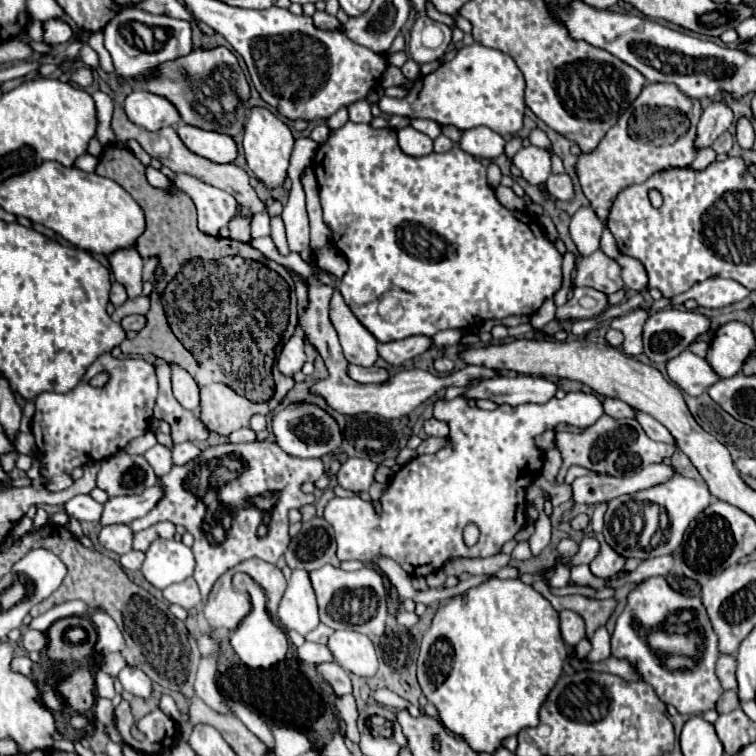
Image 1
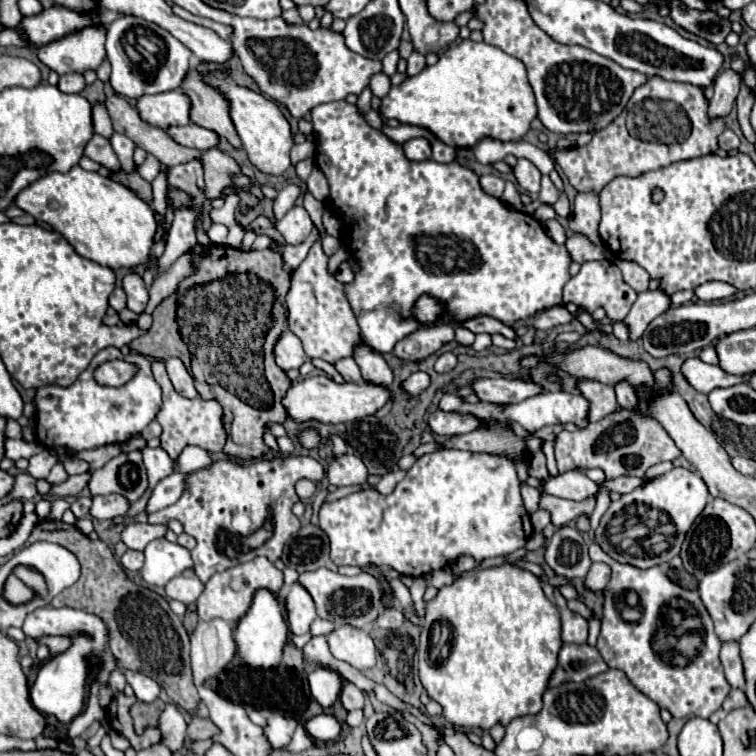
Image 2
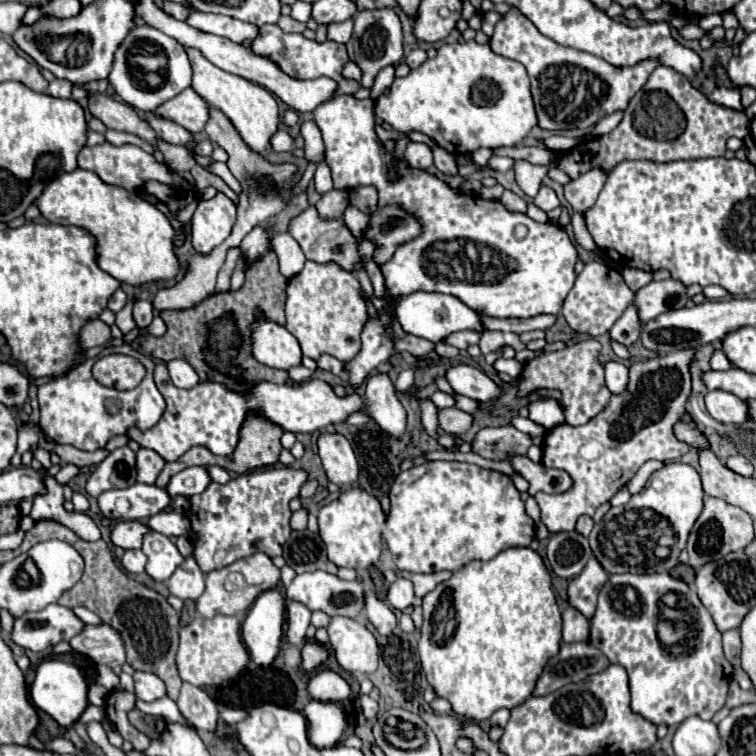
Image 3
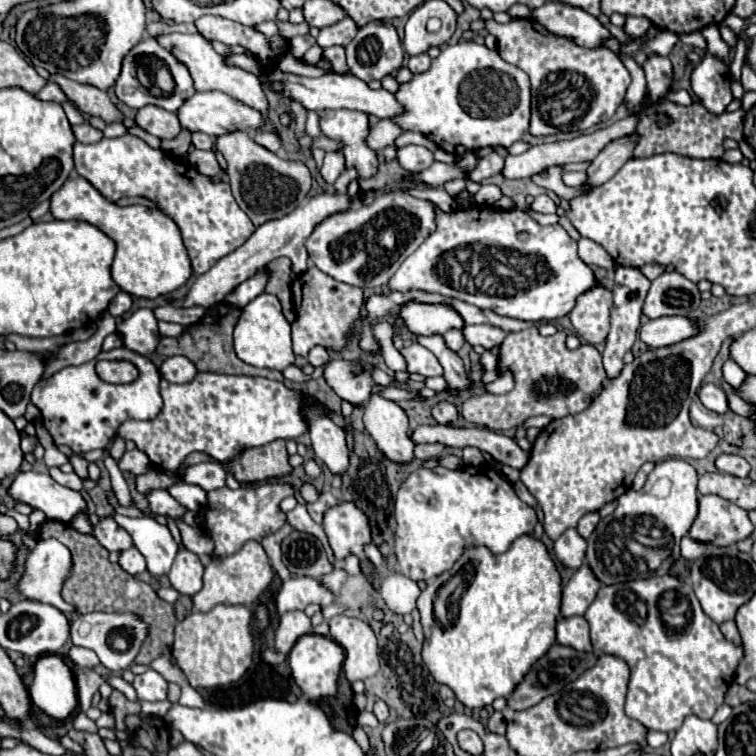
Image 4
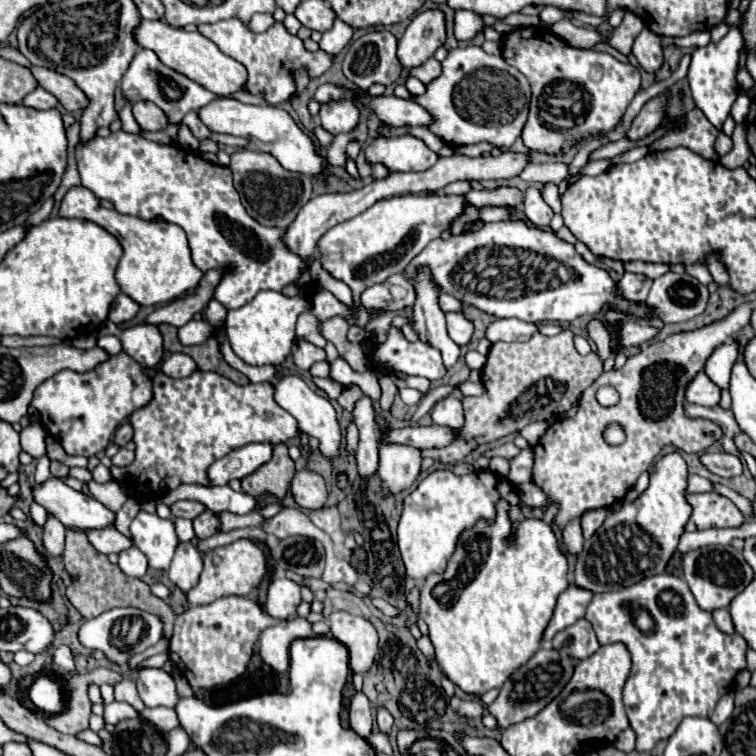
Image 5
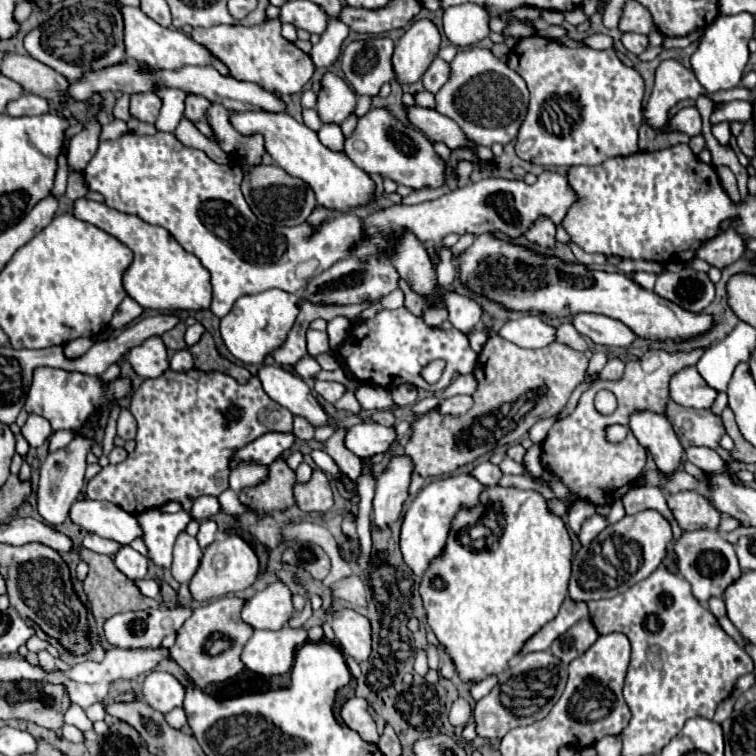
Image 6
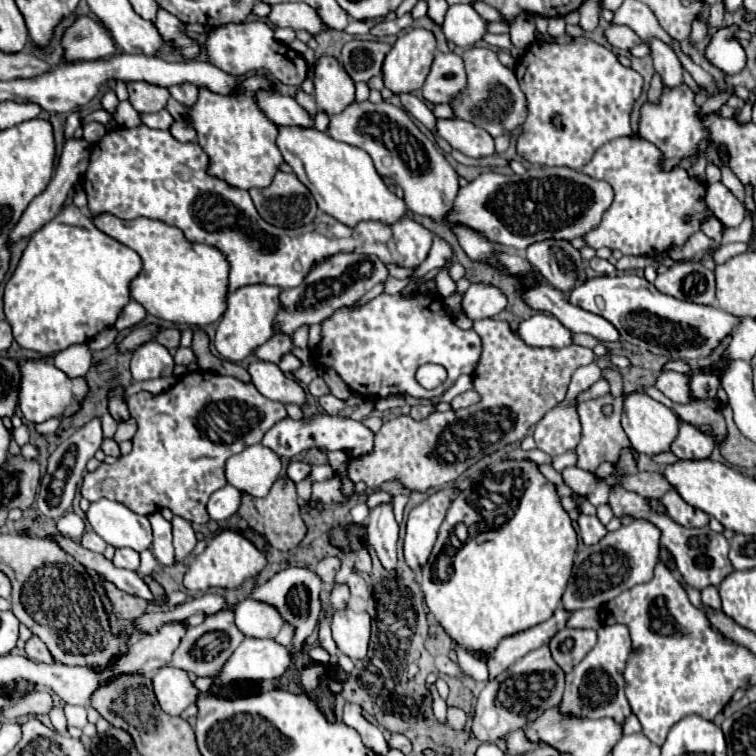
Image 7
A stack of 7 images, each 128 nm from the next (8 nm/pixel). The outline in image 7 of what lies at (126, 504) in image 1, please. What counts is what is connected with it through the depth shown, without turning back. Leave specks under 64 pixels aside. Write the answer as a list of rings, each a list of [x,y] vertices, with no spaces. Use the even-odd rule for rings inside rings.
[[[322,414],[322,416],[316,416],[312,420],[284,418],[284,420],[276,422],[264,434],[262,444],[266,448],[270,448],[274,454],[284,456],[284,458],[292,458],[292,456],[296,456],[308,448],[320,448],[320,446],[324,446],[328,450],[344,450],[352,458],[360,458],[360,456],[370,454],[374,450],[374,432],[370,428],[366,428],[362,422],[342,418],[342,416],[330,416],[330,414]]]

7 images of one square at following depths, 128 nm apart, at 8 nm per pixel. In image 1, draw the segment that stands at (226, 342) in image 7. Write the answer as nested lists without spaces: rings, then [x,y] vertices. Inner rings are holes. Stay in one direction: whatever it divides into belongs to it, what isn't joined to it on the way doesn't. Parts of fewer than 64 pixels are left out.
[[[294,334],[286,346],[282,348],[282,354],[278,356],[278,368],[284,376],[292,376],[294,372],[302,370],[306,362],[306,354],[304,354],[304,342],[298,334]]]

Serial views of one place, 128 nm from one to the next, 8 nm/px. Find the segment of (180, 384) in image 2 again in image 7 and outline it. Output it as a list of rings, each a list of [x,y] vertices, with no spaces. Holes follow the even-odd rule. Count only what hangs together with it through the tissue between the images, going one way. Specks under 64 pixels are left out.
[[[180,346],[178,352],[174,354],[174,362],[180,364],[180,366],[190,366],[194,360],[196,360],[196,356],[194,356],[194,352],[190,348],[182,348]]]

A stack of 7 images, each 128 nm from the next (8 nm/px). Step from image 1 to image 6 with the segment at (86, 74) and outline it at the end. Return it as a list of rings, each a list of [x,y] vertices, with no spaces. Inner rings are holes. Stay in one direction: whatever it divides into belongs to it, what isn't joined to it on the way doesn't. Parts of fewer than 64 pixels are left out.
[[[24,94],[20,100],[8,104],[6,110],[10,116],[38,116],[50,112],[50,102],[36,94]]]

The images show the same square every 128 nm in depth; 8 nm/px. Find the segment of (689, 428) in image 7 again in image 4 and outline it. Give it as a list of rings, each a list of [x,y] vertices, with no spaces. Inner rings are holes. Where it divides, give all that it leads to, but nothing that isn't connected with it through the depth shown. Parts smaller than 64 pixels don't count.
[[[734,454],[718,456],[716,468],[720,472],[726,472],[726,474],[732,474],[732,476],[738,476],[738,478],[746,478],[748,472],[750,472],[750,464],[742,456],[734,456]]]

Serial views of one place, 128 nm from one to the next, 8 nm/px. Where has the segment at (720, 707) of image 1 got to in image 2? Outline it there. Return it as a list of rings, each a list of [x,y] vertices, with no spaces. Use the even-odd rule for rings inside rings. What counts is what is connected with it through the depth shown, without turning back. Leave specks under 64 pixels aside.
[[[730,690],[730,694],[728,694],[728,698],[724,700],[722,708],[724,708],[726,712],[730,712],[730,710],[742,708],[742,706],[746,706],[746,704],[748,704],[748,700],[746,700],[746,696],[744,696],[742,690]]]

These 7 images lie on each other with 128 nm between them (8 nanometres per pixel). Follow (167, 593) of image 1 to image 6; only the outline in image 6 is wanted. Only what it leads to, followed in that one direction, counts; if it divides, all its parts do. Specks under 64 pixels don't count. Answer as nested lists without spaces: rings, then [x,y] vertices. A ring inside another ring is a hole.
[[[182,532],[174,544],[174,564],[172,564],[172,576],[180,583],[178,599],[191,597],[188,582],[196,574],[202,560],[202,548],[198,546],[196,538]]]

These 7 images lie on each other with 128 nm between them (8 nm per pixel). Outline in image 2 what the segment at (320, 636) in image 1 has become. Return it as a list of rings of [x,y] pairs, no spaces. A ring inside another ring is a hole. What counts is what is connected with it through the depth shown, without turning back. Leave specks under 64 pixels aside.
[[[316,618],[312,628],[310,628],[310,634],[312,636],[328,636],[330,632],[334,630],[334,624],[328,622],[328,620],[322,620],[322,618]]]

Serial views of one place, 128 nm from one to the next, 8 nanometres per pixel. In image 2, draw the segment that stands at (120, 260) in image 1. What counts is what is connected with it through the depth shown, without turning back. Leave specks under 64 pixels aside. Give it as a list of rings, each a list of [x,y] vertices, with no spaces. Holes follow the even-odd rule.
[[[128,272],[126,278],[122,280],[122,288],[128,296],[128,308],[136,314],[142,314],[146,302],[148,302],[148,292],[146,292],[146,286],[144,286],[144,280],[138,272]]]

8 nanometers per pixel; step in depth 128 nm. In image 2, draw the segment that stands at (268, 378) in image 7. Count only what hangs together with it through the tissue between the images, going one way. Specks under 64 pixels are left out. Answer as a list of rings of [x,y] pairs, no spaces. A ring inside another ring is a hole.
[[[346,454],[330,460],[326,476],[334,486],[362,486],[368,480],[368,470],[360,458]]]

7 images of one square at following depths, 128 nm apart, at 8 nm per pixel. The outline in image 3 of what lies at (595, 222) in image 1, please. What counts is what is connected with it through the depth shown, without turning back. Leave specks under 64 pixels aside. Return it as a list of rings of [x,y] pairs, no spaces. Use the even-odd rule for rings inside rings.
[[[594,168],[592,172],[586,172],[584,176],[568,182],[564,186],[564,196],[570,202],[574,212],[580,212],[584,216],[586,210],[590,210],[600,194],[600,188],[604,186],[608,174],[604,174],[602,170]]]

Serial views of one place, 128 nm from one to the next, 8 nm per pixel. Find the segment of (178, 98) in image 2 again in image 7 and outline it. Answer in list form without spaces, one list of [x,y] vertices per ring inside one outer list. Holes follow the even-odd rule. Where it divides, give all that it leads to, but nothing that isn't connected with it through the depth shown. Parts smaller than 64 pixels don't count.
[[[278,126],[276,146],[298,180],[312,192],[318,208],[342,224],[356,226],[360,220],[380,220],[394,224],[396,220],[404,218],[406,202],[388,190],[376,172],[372,158],[364,150],[340,144],[316,128],[302,126]]]

